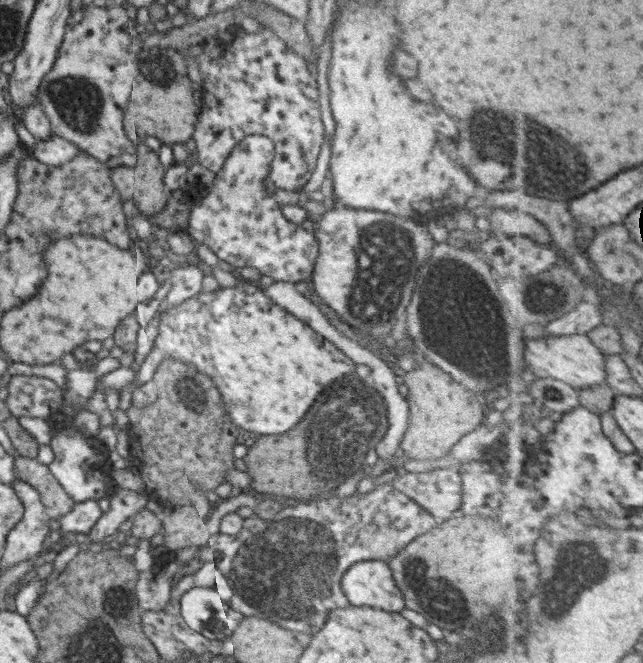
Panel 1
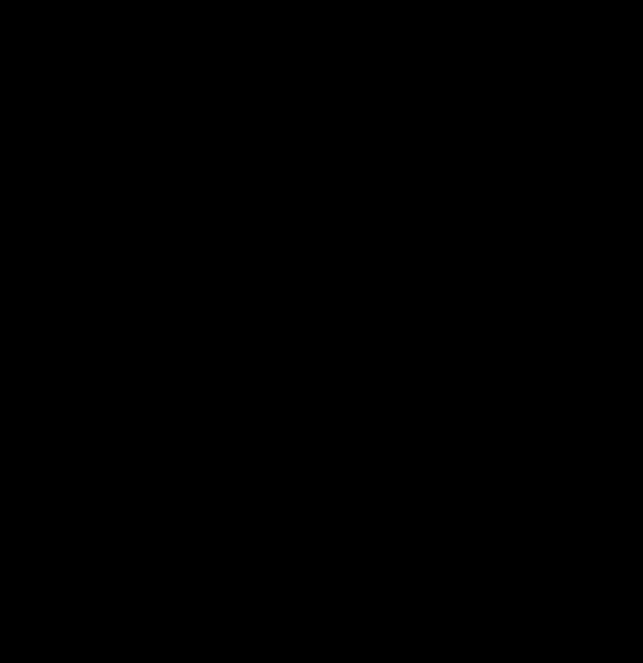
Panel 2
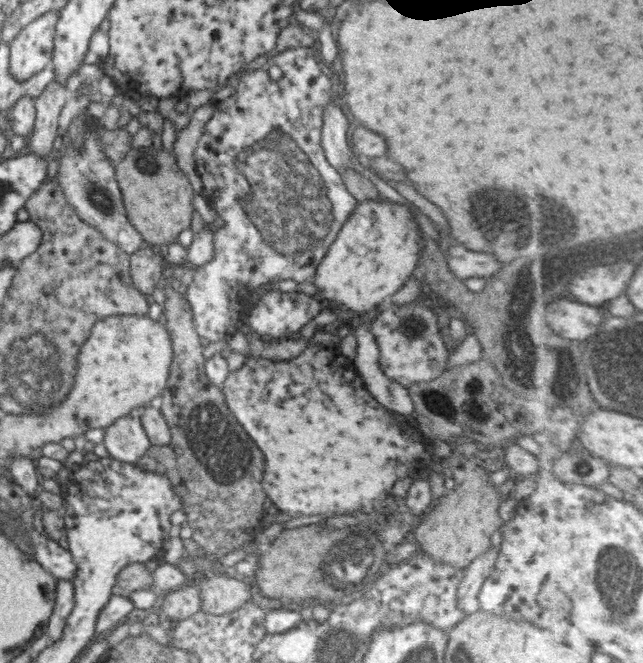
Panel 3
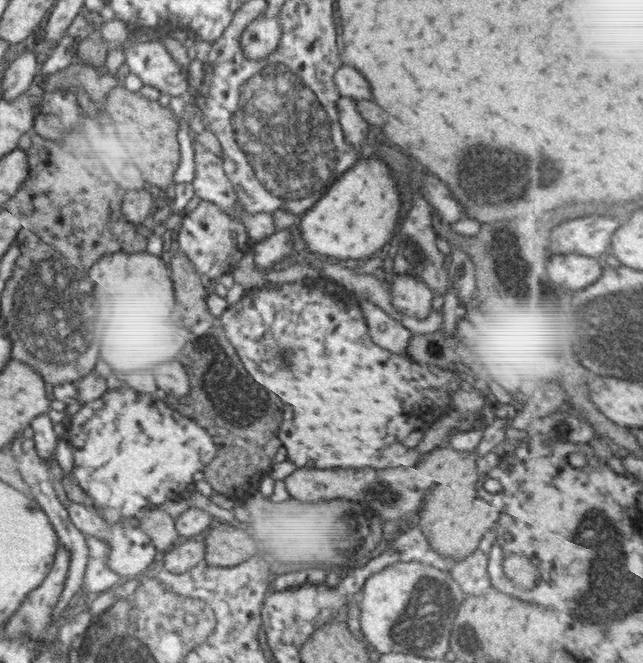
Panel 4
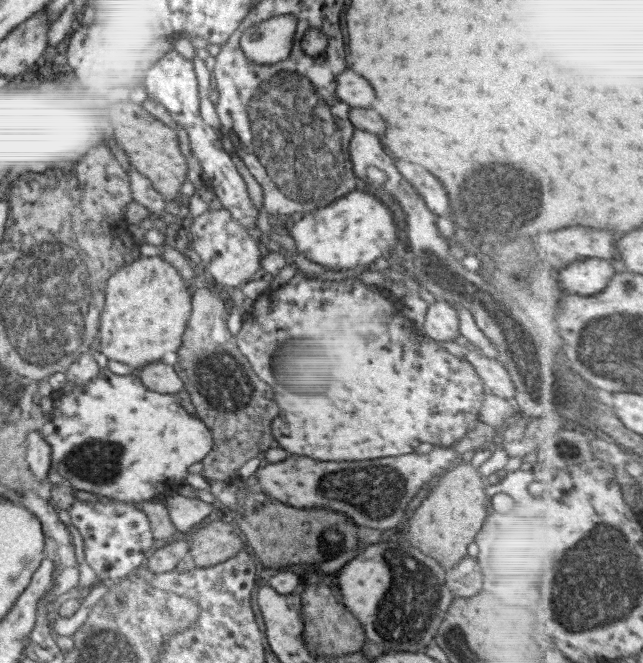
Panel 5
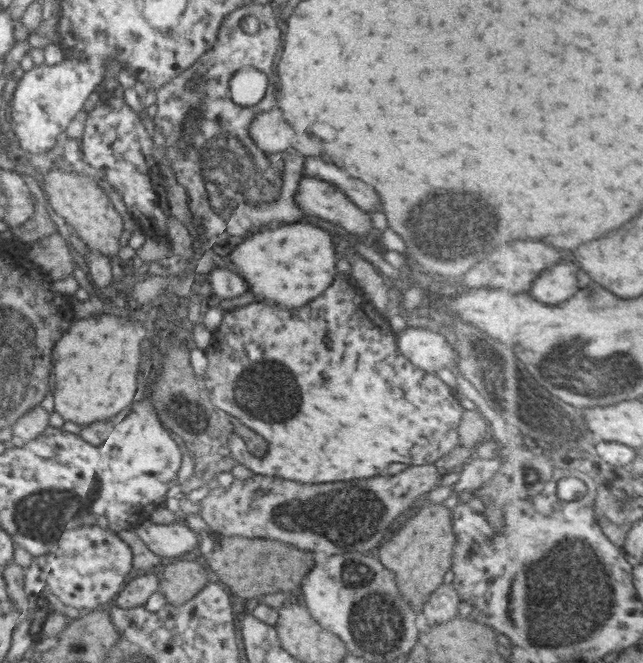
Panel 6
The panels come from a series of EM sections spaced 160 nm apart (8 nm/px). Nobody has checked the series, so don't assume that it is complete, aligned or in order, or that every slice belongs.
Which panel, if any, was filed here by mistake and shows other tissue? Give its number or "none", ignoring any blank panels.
none

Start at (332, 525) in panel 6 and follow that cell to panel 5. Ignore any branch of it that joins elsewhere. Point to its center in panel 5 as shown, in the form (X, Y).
(374, 494)

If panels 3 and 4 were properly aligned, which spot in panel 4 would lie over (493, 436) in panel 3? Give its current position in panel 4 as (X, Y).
(482, 384)

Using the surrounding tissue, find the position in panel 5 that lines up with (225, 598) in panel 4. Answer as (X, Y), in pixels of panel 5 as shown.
(213, 591)

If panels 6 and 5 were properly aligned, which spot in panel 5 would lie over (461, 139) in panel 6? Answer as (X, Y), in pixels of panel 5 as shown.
(508, 124)

